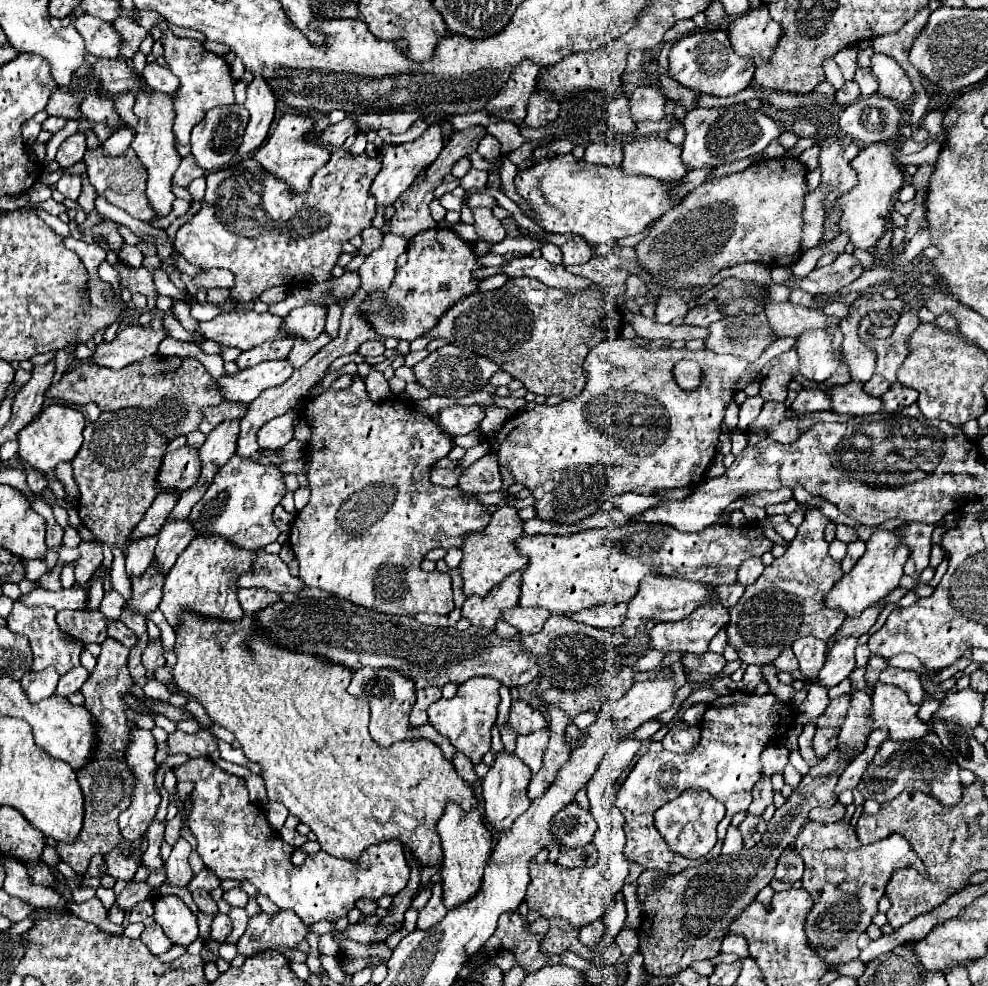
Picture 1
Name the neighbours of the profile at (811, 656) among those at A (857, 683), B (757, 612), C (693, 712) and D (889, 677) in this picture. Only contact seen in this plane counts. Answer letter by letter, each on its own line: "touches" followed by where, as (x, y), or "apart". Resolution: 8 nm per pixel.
A: apart
B: touches (808, 635)
C: apart
D: apart

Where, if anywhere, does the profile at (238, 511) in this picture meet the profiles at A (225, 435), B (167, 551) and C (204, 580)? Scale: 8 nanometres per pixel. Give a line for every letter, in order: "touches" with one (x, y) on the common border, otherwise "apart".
A: touches (228, 459)
B: touches (192, 525)
C: touches (228, 541)

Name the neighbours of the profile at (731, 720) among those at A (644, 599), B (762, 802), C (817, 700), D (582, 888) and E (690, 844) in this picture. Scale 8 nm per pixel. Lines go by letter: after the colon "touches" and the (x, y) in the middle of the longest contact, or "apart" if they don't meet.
A: apart
B: touches (752, 792)
C: touches (796, 715)
D: touches (620, 811)
E: touches (716, 826)

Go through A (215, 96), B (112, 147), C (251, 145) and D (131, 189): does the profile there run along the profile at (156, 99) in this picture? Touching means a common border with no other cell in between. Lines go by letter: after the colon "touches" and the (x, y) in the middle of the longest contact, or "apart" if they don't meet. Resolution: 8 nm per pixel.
A: touches (174, 117)
B: touches (133, 137)
C: apart
D: touches (146, 181)

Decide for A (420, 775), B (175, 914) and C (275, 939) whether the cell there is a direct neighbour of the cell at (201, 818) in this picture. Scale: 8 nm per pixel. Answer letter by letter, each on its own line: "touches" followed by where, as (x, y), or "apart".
A: touches (365, 849)
B: apart
C: touches (295, 915)

